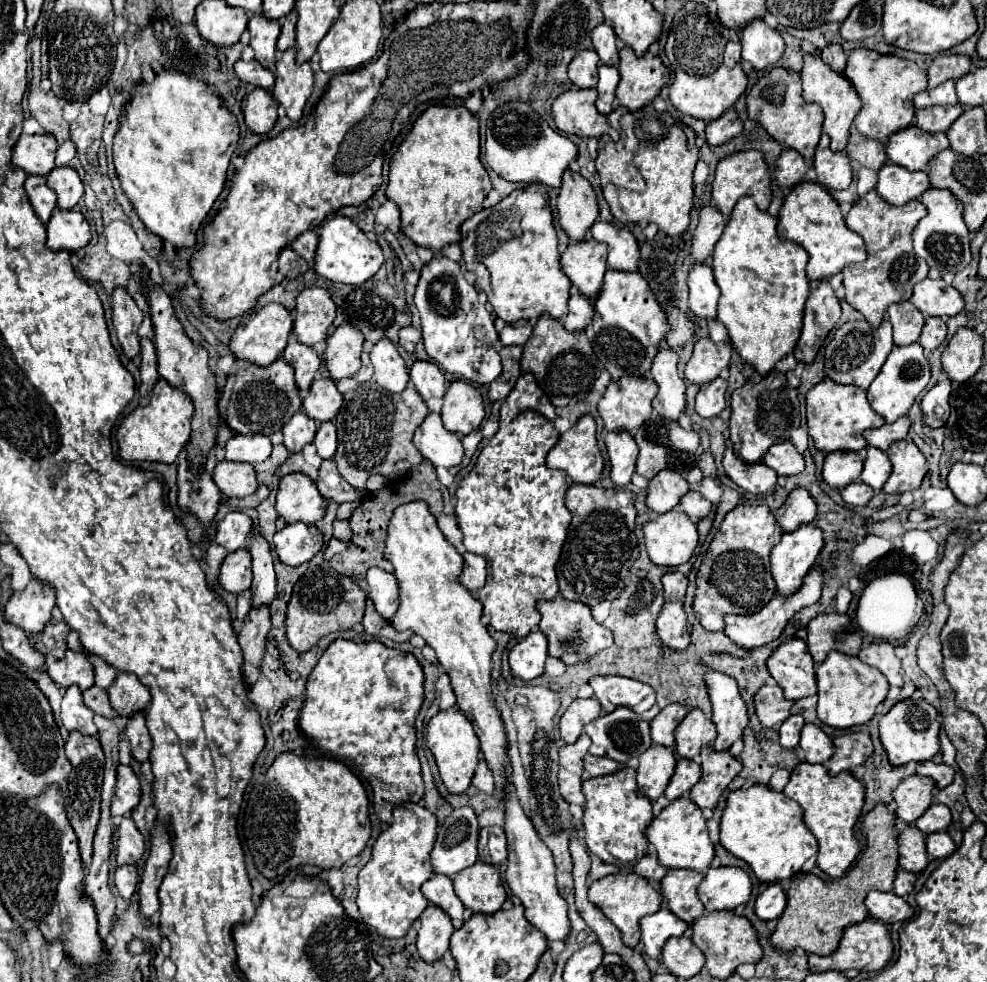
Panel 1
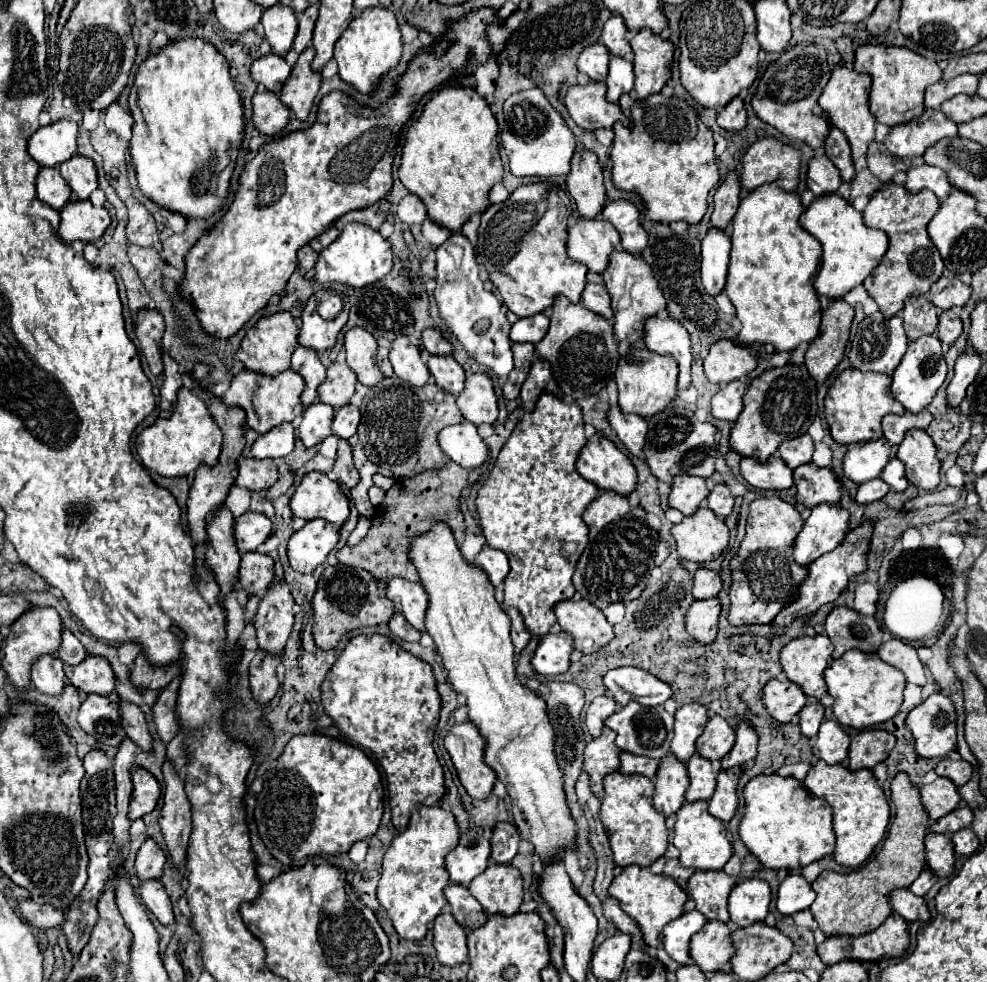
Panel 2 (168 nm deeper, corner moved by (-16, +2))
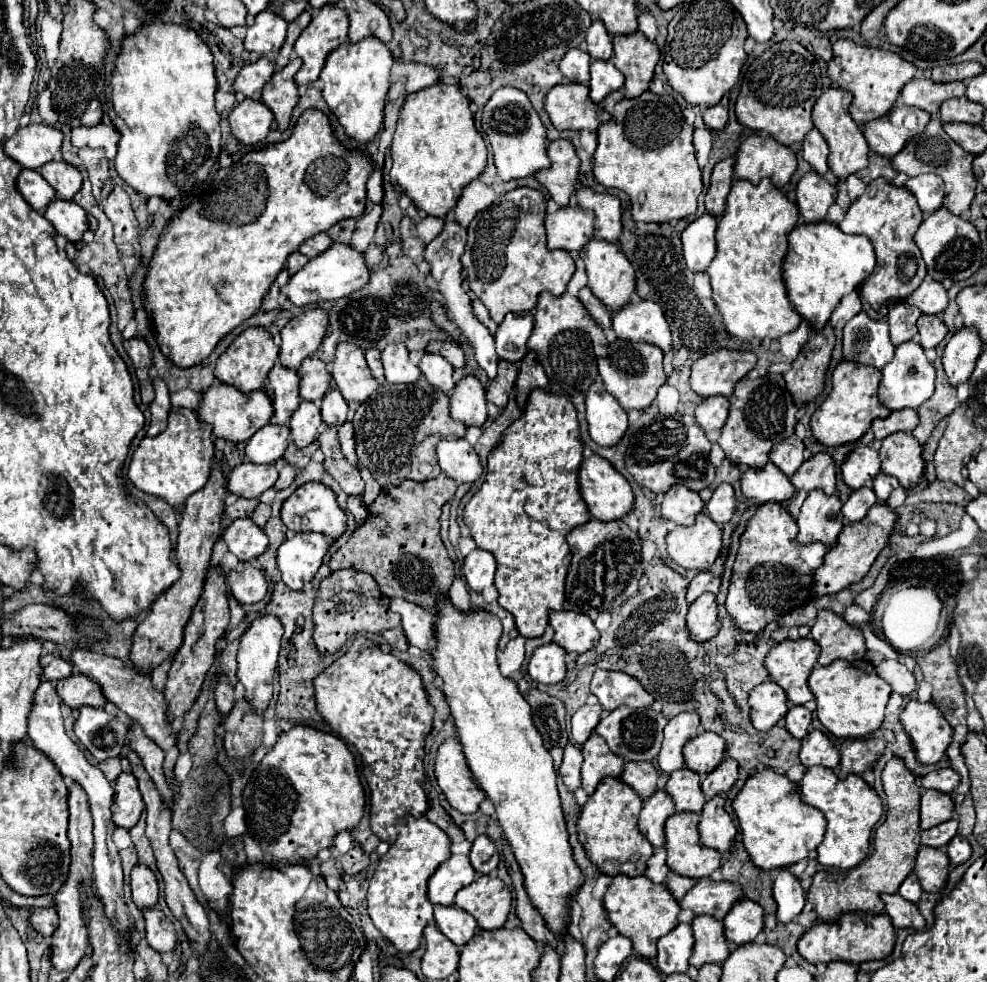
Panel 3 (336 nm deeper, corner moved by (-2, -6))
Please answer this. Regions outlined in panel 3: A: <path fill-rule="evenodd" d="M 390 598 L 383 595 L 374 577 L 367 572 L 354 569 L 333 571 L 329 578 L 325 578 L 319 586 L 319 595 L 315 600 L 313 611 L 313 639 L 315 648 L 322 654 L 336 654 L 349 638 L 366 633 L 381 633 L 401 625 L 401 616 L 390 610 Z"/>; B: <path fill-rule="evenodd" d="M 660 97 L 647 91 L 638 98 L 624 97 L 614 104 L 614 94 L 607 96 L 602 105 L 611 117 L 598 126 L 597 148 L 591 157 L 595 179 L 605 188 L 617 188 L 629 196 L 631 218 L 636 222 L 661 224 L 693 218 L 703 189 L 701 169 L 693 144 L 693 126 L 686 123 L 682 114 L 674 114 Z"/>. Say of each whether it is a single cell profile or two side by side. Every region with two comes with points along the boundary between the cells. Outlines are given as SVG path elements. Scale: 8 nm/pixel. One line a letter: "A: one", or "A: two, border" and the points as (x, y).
A: one
B: one

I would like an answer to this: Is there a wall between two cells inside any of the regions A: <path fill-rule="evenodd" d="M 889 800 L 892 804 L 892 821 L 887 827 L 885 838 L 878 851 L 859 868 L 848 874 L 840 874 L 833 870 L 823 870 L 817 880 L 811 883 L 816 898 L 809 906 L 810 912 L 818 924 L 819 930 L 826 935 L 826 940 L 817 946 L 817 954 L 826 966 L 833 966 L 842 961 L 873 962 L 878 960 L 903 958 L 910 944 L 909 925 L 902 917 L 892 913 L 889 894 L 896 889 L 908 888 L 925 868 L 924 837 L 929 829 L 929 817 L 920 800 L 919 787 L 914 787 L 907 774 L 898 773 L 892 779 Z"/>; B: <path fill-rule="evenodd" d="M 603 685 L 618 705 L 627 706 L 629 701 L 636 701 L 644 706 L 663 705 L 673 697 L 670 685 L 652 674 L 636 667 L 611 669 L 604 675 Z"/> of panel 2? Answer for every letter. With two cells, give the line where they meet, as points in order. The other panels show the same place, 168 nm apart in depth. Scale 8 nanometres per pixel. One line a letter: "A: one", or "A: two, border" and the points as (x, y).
A: two, border (892, 914), (877, 927), (866, 933), (854, 936), (829, 935), (827, 937)
B: one

